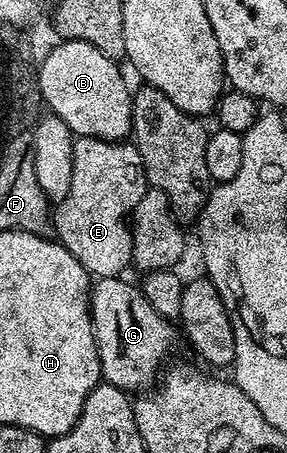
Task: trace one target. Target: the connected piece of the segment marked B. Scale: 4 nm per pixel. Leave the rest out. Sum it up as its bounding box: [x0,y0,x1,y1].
[38,39,132,141]

